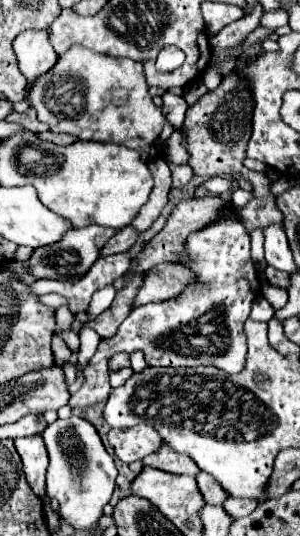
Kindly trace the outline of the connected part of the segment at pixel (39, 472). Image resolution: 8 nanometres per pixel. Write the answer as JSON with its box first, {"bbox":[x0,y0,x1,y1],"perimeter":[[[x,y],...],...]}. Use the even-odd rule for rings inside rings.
{"bbox":[16,437,48,499],"perimeter":[[[18,437],[16,449],[22,457],[24,473],[32,491],[46,499],[46,469],[48,469],[48,451],[42,437]]]}

